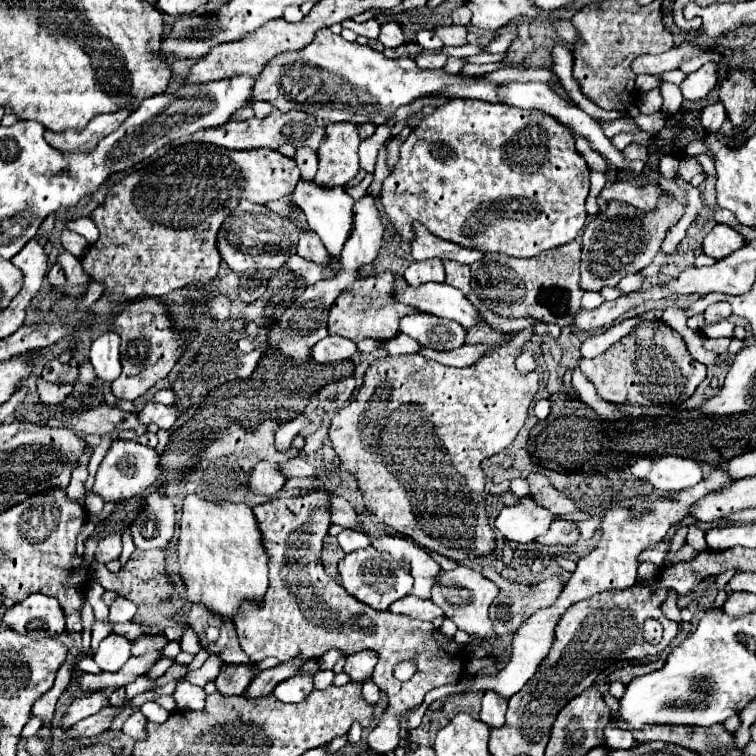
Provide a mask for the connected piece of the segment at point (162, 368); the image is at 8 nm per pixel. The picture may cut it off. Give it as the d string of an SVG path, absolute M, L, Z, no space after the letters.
M148 297L126 305L114 317L110 329L122 339L122 375L116 379L116 383L112 383L112 393L118 399L134 401L144 395L156 385L156 381L164 379L172 371L176 361L188 349L188 337L184 337L184 331L180 331L174 323L172 313L166 307L166 299L162 297Z

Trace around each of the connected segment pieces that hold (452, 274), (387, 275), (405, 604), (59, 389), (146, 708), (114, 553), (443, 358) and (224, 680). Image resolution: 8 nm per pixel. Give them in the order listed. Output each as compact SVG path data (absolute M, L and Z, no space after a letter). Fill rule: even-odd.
M444 261L446 269L446 283L460 289L462 293L470 291L470 267L456 263L456 261Z
M382 271L372 277L356 279L354 283L350 283L350 287L346 287L346 291L342 291L342 295L338 295L338 299L334 301L334 305L330 309L328 333L352 339L354 343L358 343L362 339L388 341L388 339L396 337L400 331L400 327L398 327L400 319L406 317L406 313L408 315L418 313L418 309L398 303L394 299L394 277L396 277L396 273Z
M406 595L404 599L396 601L390 607L390 611L392 613L400 613L400 615L408 615L408 617L420 619L420 621L434 621L434 617L442 617L444 615L438 605L434 605L428 599L418 599L416 595Z
M38 379L38 393L40 393L40 399L48 399L50 403L60 403L70 391L74 388L74 383L58 384L58 383L46 383L44 379Z
M149 701L143 704L141 711L148 721L158 724L164 723L170 715L168 711L160 707L155 701Z
M112 533L108 537L104 537L98 547L96 547L96 561L98 563L110 563L116 561L122 553L122 541L118 533Z
M464 345L460 349L452 349L452 351L446 351L446 353L440 353L440 351L434 351L434 349L426 349L422 347L422 355L432 359L432 361L438 361L442 365L450 365L450 367L470 367L474 365L480 355L492 351L490 345Z
M224 665L220 675L216 677L216 691L226 697L242 695L254 675L256 671L252 669L252 665Z

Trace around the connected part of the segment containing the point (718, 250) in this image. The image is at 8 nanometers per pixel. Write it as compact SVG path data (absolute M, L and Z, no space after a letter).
M716 225L712 227L712 231L704 237L704 243L702 243L702 251L708 255L708 257L714 257L714 259L724 259L728 257L730 253L742 249L746 245L744 237L734 231L730 225Z

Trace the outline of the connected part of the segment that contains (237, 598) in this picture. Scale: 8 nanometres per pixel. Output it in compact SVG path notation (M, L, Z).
M188 495L180 523L178 561L188 599L226 621L234 621L240 615L242 603L262 603L264 599L268 587L268 555L262 549L262 533L258 531L256 517L244 503L214 503L198 495Z

